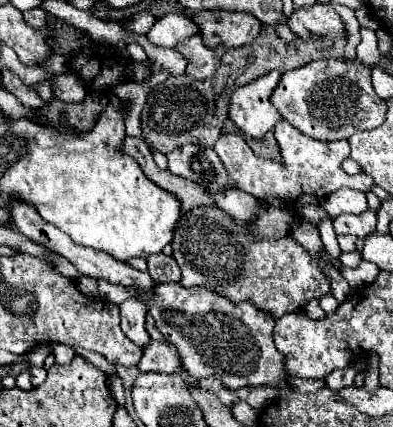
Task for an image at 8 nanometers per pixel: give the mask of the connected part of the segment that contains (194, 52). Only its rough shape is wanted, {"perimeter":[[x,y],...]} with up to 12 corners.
{"perimeter":[[202,34],[188,36],[174,50],[186,58],[186,76],[214,76],[226,54],[210,50]]}

